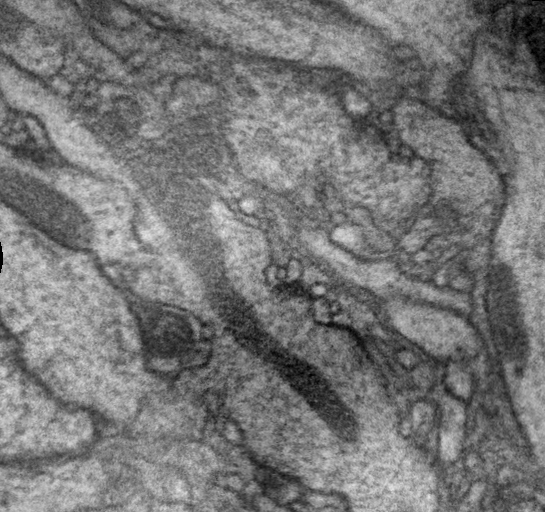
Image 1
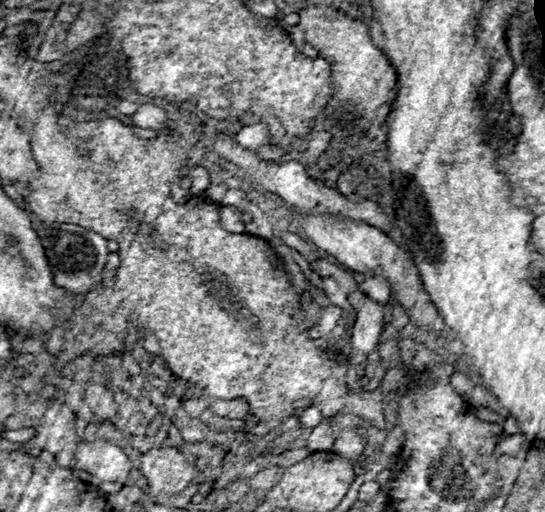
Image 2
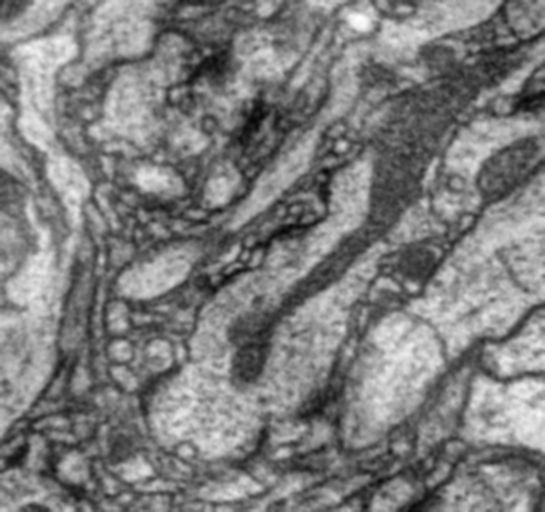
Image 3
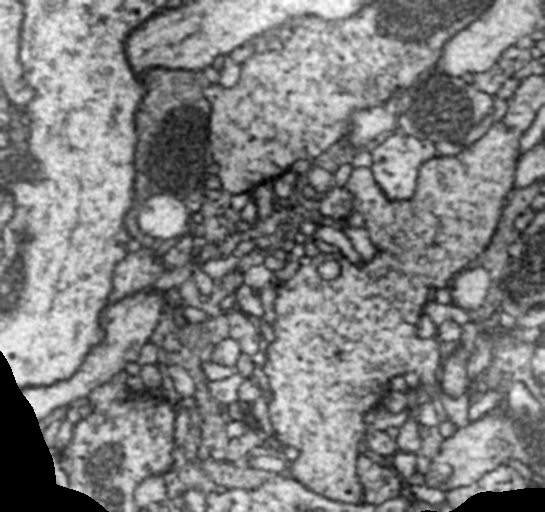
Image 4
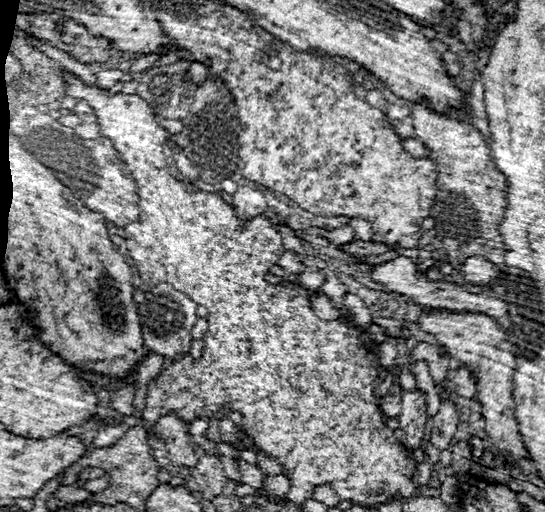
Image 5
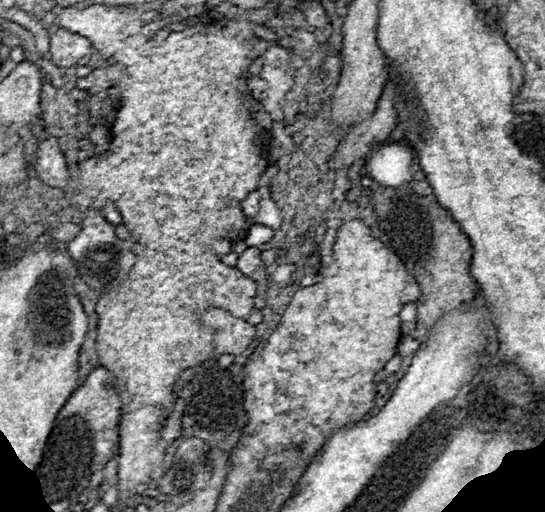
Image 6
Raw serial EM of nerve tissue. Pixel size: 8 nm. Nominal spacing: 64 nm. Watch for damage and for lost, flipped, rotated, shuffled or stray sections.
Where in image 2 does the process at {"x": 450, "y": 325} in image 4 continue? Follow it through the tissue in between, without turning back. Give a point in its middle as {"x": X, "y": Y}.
{"x": 75, "y": 255}

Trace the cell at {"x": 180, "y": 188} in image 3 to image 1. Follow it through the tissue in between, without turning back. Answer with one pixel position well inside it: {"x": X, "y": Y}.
{"x": 430, "y": 224}

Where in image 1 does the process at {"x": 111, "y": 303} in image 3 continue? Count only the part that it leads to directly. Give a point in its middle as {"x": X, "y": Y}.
{"x": 457, "y": 380}

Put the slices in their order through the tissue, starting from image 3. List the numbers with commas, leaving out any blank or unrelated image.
3, 1, 2, 5, 6, 4

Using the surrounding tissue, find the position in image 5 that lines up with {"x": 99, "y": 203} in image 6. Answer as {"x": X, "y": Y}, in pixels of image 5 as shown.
{"x": 192, "y": 371}

